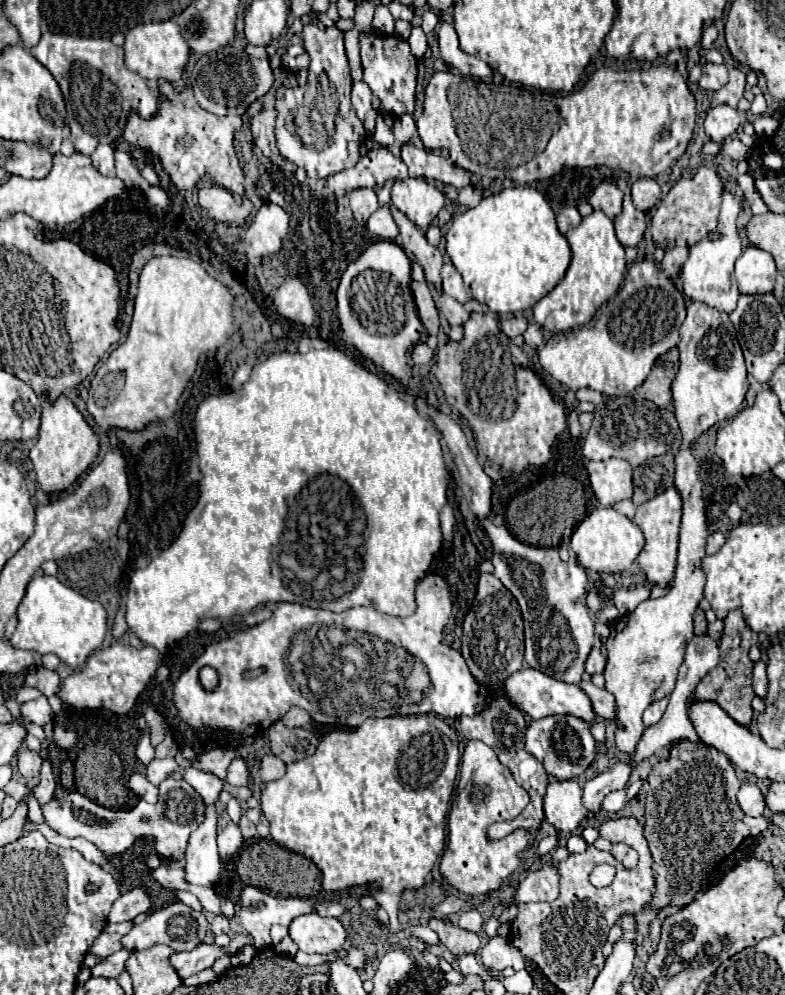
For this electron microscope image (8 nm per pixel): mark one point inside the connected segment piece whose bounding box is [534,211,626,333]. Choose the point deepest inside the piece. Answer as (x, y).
(597, 268)

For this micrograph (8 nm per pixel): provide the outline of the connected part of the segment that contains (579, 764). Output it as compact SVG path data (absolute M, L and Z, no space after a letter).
M548 715L536 719L526 729L526 751L534 755L548 775L568 781L582 775L596 757L596 741L590 733L590 725L576 715Z

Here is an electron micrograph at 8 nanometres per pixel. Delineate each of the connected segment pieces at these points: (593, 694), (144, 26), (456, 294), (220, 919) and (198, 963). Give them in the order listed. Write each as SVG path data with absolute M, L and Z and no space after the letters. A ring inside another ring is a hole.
M580 681L578 687L588 695L588 699L592 701L592 707L594 707L594 713L604 717L604 719L614 719L614 699L612 699L612 693L608 693L606 689L600 689L596 687L594 683L590 681Z
M152 21L140 23L126 33L124 43L124 61L130 71L136 71L144 79L164 79L178 81L188 63L188 43L180 35L180 27L176 21Z
M448 257L444 259L444 267L442 267L442 289L444 289L450 297L458 299L460 303L468 301L468 295L466 295L466 291L464 291L464 287L462 287L462 277L460 277L460 273L454 269L454 265L452 265L452 261L450 261Z
M216 915L216 917L210 917L210 929L214 935L222 935L222 933L228 933L228 919L224 915Z
M200 943L200 947L192 949L192 951L182 951L182 953L174 953L172 955L172 967L176 967L178 975L182 979L190 977L190 975L198 975L200 971L208 969L214 965L216 959L228 955L226 947L220 947L216 943Z

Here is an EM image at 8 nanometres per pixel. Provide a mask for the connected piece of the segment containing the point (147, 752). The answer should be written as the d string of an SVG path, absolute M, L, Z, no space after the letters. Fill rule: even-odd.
M146 731L144 737L140 739L138 749L136 749L136 755L138 755L138 759L140 759L144 765L154 759L154 747L150 745L150 733L148 733L148 731Z

